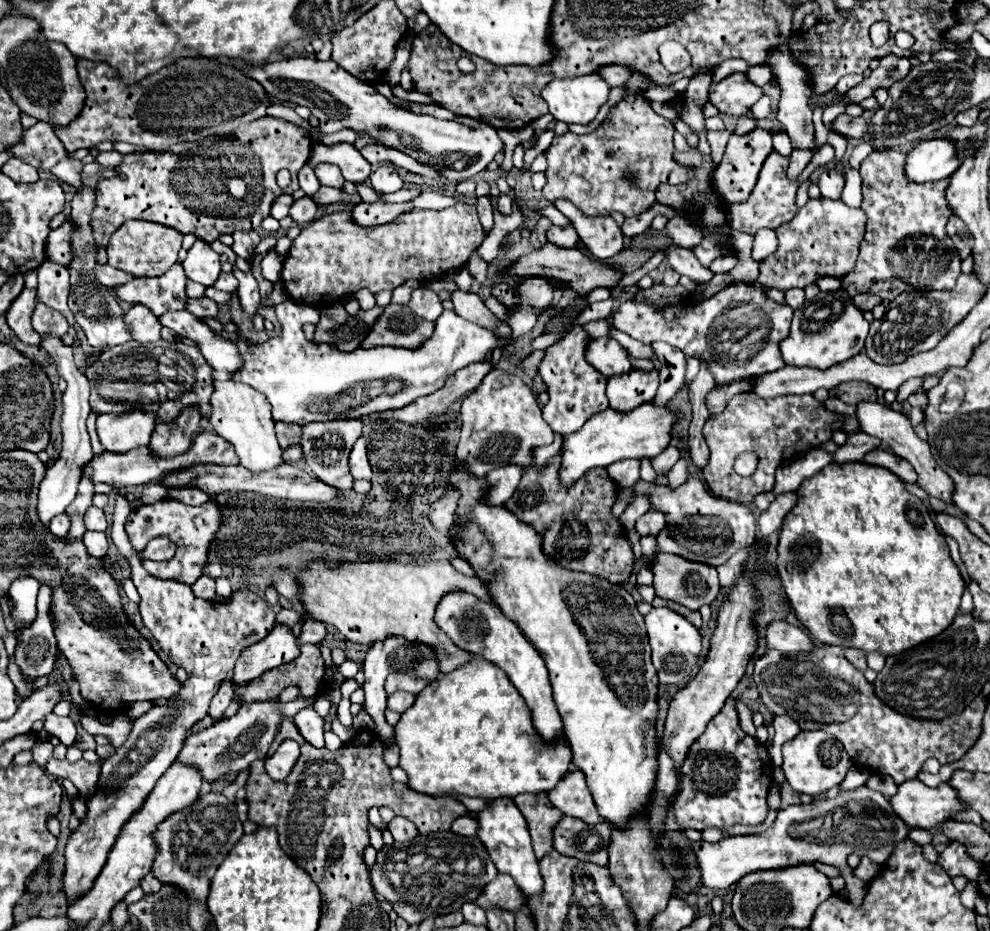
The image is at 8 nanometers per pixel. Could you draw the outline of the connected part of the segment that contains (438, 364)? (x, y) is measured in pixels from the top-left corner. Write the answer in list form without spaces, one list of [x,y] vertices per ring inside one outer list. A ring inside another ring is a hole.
[[[284,301],[274,309],[282,325],[280,335],[254,347],[238,341],[236,345],[244,357],[244,369],[240,369],[234,377],[264,393],[272,405],[274,421],[282,423],[306,425],[312,421],[330,419],[360,419],[370,413],[400,409],[422,395],[438,391],[458,369],[484,361],[496,347],[506,347],[506,343],[498,341],[488,329],[460,319],[456,311],[444,311],[436,321],[434,335],[414,351],[374,347],[342,353],[326,343],[306,341],[302,326],[306,322],[317,323],[320,320],[321,310],[316,306]],[[376,383],[380,383],[378,387],[398,389],[374,389]]]

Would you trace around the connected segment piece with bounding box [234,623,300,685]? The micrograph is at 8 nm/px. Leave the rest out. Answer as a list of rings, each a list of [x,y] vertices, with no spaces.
[[[276,623],[266,639],[260,643],[246,647],[238,657],[234,669],[234,683],[246,685],[248,681],[260,677],[268,669],[274,669],[282,663],[290,663],[300,655],[300,647],[296,643],[296,635],[290,627]]]

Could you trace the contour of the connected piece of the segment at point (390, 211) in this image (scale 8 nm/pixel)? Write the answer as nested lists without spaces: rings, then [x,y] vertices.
[[[374,201],[374,203],[360,203],[352,209],[352,217],[356,223],[370,227],[370,225],[384,225],[384,223],[392,223],[398,219],[398,215],[402,215],[404,211],[412,211],[412,203],[388,203],[388,201]]]

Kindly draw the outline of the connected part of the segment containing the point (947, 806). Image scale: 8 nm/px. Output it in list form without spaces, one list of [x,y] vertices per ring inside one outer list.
[[[920,779],[902,783],[890,803],[908,827],[922,829],[934,829],[942,821],[952,819],[956,813],[970,809],[964,805],[964,801],[960,801],[956,789],[950,783],[926,787]]]

